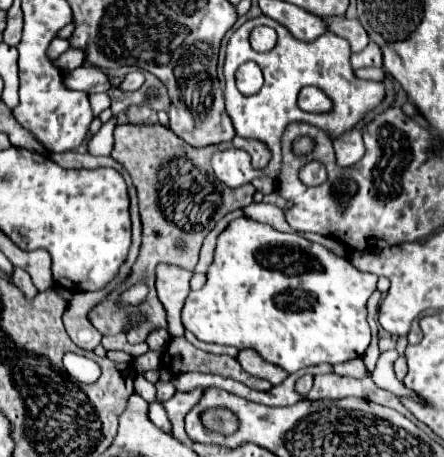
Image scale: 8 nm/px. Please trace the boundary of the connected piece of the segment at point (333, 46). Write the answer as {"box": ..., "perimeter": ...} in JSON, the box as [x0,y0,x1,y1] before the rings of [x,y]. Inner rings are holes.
{"box":[223,16,385,178],"perimeter":[[[267,16],[247,20],[243,26],[239,26],[233,32],[229,46],[227,46],[227,58],[225,58],[225,68],[223,68],[225,80],[227,80],[225,108],[233,120],[235,132],[239,136],[261,140],[271,148],[273,158],[263,168],[263,176],[277,178],[277,174],[281,172],[281,136],[289,124],[293,124],[295,121],[313,124],[313,126],[325,130],[331,140],[335,140],[341,134],[353,130],[359,120],[363,120],[371,110],[375,110],[379,106],[379,102],[385,100],[385,84],[371,82],[371,80],[359,80],[351,68],[349,58],[351,58],[351,46],[345,38],[341,38],[333,32],[325,32],[311,42],[297,40],[285,26],[281,26],[279,22],[275,22]],[[259,24],[271,26],[279,36],[277,46],[265,54],[259,54],[259,52],[251,50],[251,46],[249,46],[249,32]],[[249,60],[257,62],[265,76],[265,84],[259,90],[259,94],[255,94],[255,96],[243,96],[239,90],[235,90],[235,72],[241,64],[245,64]],[[313,84],[319,86],[333,102],[331,112],[309,114],[309,112],[303,112],[297,108],[299,90],[303,86],[313,86]]]}

